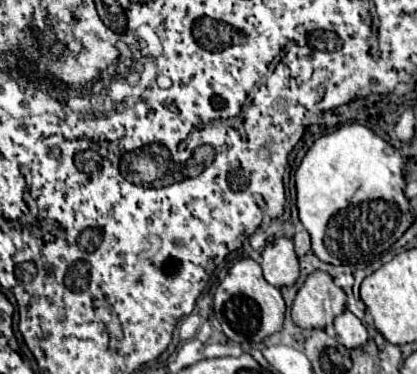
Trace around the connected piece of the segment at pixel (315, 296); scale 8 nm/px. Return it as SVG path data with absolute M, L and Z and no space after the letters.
M312 273L300 287L294 305L292 321L302 329L326 329L346 309L346 293L334 285L328 273Z

